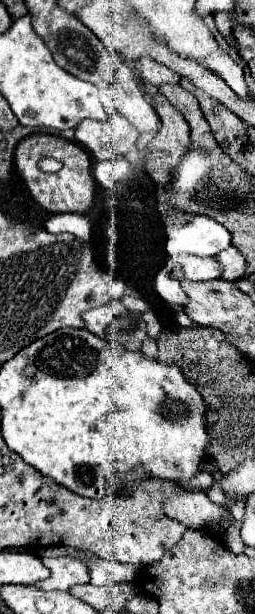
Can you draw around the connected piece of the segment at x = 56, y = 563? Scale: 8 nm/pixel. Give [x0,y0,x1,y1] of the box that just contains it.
[36,556,90,590]

